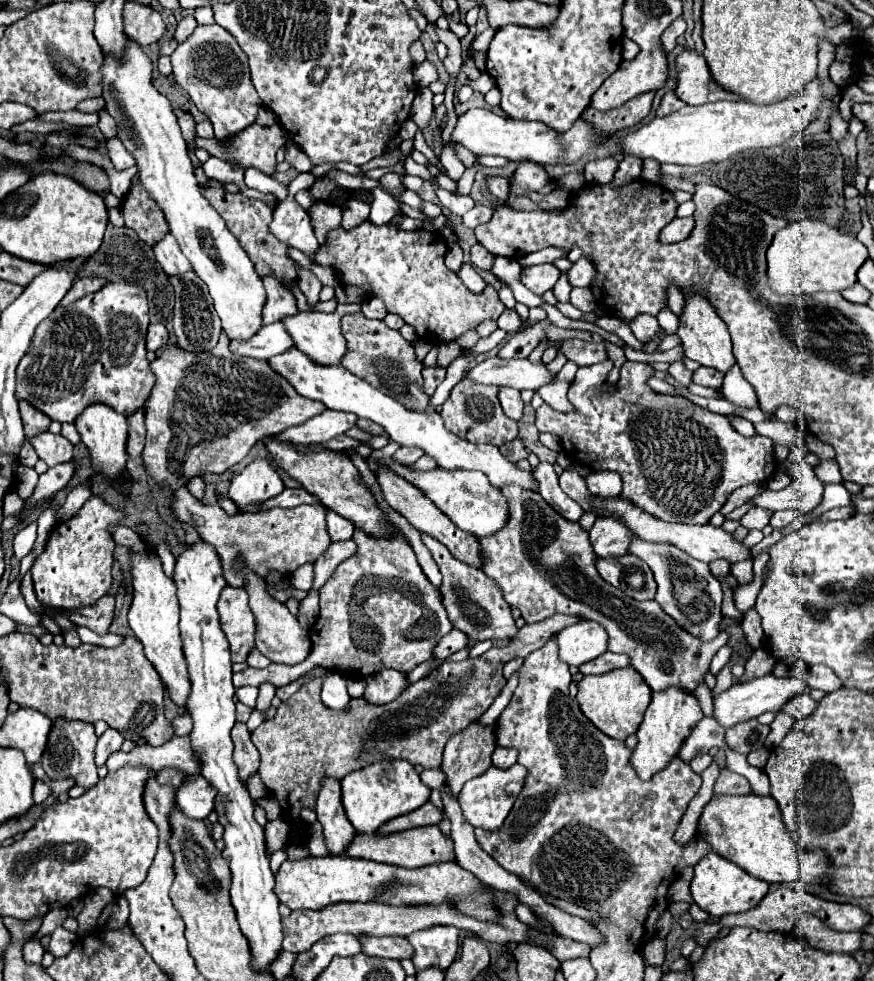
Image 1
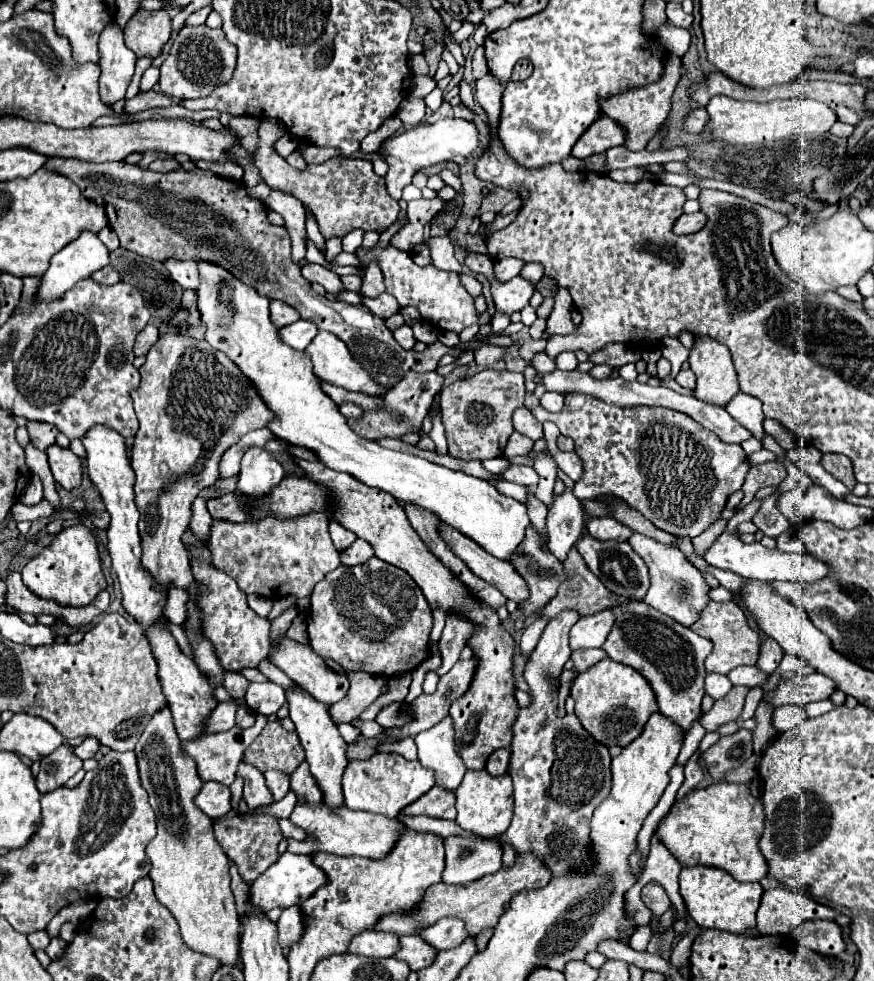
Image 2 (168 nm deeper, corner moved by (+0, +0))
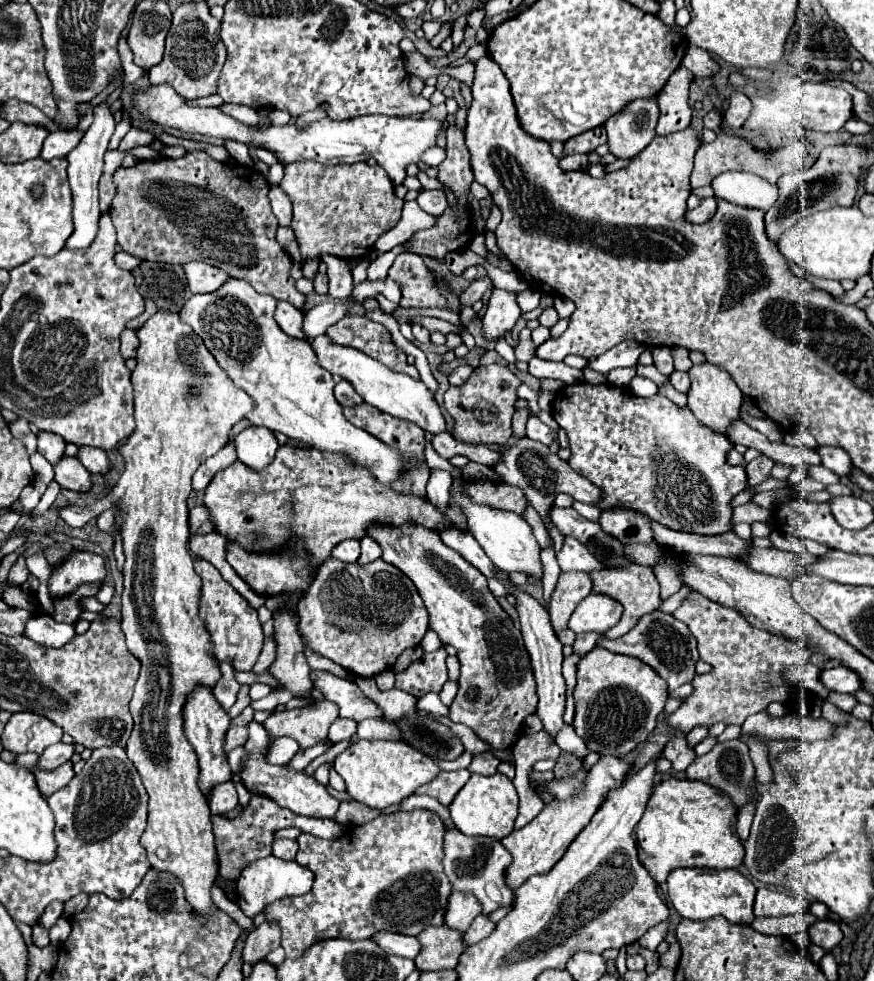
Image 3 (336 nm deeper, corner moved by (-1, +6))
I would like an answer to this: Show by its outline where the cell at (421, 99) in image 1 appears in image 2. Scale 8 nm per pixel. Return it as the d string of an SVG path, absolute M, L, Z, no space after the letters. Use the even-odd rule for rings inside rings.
M415 76L415 82L413 82L415 86L413 86L413 96L415 98L425 98L437 84L435 84L435 80L431 78L431 76Z

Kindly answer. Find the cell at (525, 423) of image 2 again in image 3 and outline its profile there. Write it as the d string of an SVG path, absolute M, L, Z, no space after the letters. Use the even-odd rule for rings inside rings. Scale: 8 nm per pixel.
M530 416L528 418L528 424L526 424L526 436L530 440L536 440L536 442L542 442L542 444L552 444L556 434L554 430L550 430L544 422L540 422L536 416Z

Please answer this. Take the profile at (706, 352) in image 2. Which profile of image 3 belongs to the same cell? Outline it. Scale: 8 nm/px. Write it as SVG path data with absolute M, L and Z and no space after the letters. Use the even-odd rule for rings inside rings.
M704 362L700 366L692 366L688 376L692 380L692 388L688 392L688 408L698 418L698 422L702 422L702 426L712 428L714 432L726 436L730 422L736 422L740 418L740 406L742 406L740 388L734 384L734 380L730 378L728 372L720 370L718 366L712 366L708 362Z

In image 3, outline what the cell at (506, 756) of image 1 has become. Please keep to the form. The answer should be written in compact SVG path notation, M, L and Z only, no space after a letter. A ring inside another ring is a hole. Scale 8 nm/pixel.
M484 752L484 754L476 754L472 764L468 766L468 770L472 774L482 774L482 776L492 776L496 770L498 770L498 764L500 760L496 760L490 752Z

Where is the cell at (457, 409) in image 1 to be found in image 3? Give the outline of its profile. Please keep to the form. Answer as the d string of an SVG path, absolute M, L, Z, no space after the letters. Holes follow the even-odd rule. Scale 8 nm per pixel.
M490 364L490 366L480 366L474 370L474 374L470 374L470 378L462 384L462 386L450 386L444 394L444 406L446 410L452 414L454 418L454 436L462 442L470 442L470 444L498 444L504 446L508 442L508 438L512 436L512 428L510 428L510 420L514 414L514 404L518 400L518 386L520 386L520 378L516 374L512 374L506 366L500 364Z

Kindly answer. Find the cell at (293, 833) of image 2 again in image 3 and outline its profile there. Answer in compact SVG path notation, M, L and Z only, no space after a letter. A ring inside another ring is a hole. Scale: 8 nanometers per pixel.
M430 810L394 812L378 816L366 824L354 824L344 836L336 840L322 840L312 834L298 836L300 850L296 854L298 864L306 866L316 878L314 886L304 896L292 896L272 902L262 912L268 922L278 922L282 930L280 946L288 958L298 958L308 946L328 938L364 940L376 932L388 930L406 936L418 936L426 926L444 924L446 902L452 892L450 880L444 874L444 824Z

